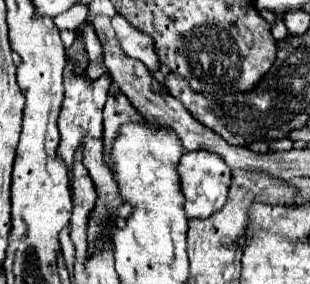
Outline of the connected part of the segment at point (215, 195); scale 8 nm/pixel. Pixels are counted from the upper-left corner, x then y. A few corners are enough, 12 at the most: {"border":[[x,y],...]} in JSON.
{"border":[[184,153],[176,171],[184,211],[210,217],[232,181],[216,153]]}

